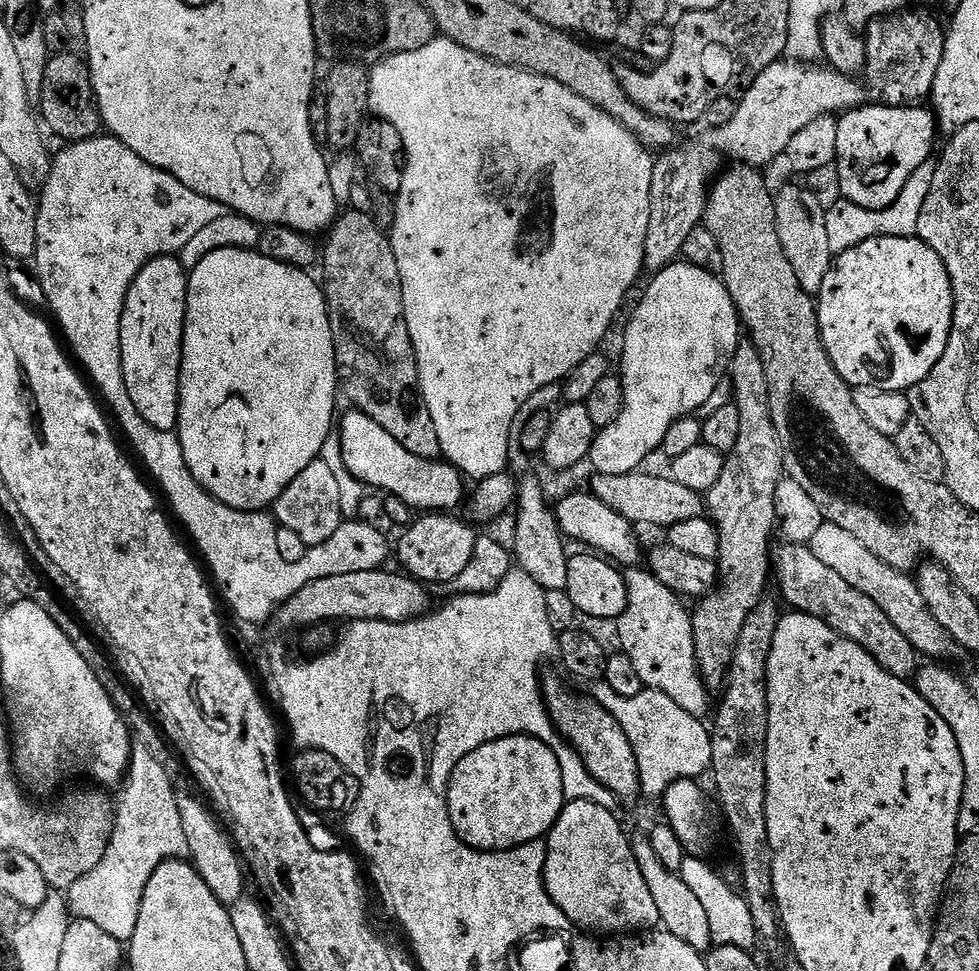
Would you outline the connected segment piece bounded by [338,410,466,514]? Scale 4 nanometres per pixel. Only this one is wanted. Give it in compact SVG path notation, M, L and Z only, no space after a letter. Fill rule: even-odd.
M348 410L338 424L338 435L342 442L342 468L347 475L369 489L381 488L384 494L401 499L411 510L424 514L448 514L466 500L465 477L457 468L443 459L418 458L390 438L374 418L359 410ZM372 487L372 488L371 488Z

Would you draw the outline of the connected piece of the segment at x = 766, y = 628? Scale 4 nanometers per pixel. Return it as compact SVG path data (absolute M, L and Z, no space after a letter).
M761 599L758 607L752 611L746 618L746 626L742 626L742 634L738 634L738 646L734 646L734 654L732 655L732 665L728 671L728 680L725 682L720 705L715 705L714 716L716 712L716 721L711 721L710 731L712 734L712 767L710 776L716 779L716 796L720 799L720 808L724 811L724 816L728 819L728 828L732 831L732 836L736 839L736 852L740 855L740 874L744 878L744 888L742 887L742 895L745 902L750 906L750 918L754 918L754 930L756 931L756 939L761 945L765 944L772 952L785 951L786 940L782 935L782 925L780 923L780 911L776 905L776 895L774 894L774 850L770 850L770 834L766 830L766 738L768 737L768 663L770 662L770 650L774 646L774 634L780 625L780 617L782 608L779 603Z

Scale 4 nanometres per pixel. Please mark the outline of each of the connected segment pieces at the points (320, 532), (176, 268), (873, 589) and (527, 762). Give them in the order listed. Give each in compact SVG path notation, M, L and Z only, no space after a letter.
M322 459L310 462L286 490L282 490L274 505L274 519L279 527L294 530L298 538L309 546L326 542L346 517L342 510L342 494L340 493L340 476L337 469Z
M179 255L159 256L154 258L134 278L130 290L126 294L126 302L122 310L122 322L120 323L120 349L122 350L122 378L126 378L126 391L130 394L130 402L134 402L134 410L154 426L154 430L166 430L176 432L180 422L180 367L182 366L182 354L184 353L184 315L188 305L188 277L189 273L182 266Z
M825 521L809 542L809 548L815 558L839 574L854 590L861 591L868 598L873 599L886 618L898 626L898 631L906 637L906 642L914 646L914 650L921 657L932 656L933 661L944 662L947 656L957 655L956 644L942 630L942 625L934 619L929 607L923 601L922 592L918 590L915 579L907 573L900 572L894 567L887 566L880 558L875 557L866 546L846 530L833 523Z
M511 736L510 738L495 740L486 746L478 746L478 750L474 750L474 754L466 754L466 758L462 758L462 762L458 762L458 766L448 783L448 809L450 810L452 828L463 844L470 846L475 852L509 852L510 849L522 846L526 842L544 840L560 816L565 803L564 791L562 790L562 766L558 762L556 752L550 750L550 746L546 746L541 740L536 740L533 736Z

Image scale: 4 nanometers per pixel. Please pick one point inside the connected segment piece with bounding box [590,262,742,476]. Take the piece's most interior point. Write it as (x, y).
(680, 340)

